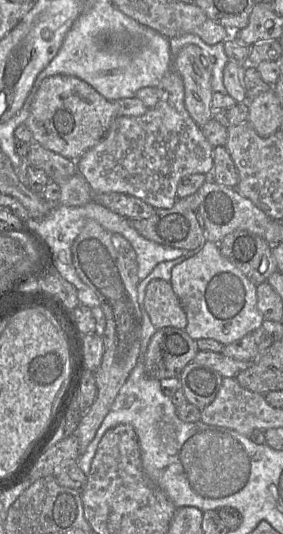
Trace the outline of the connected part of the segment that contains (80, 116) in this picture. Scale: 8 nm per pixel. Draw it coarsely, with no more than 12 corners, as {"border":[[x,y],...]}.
{"border":[[71,75],[45,78],[25,124],[33,140],[77,161],[117,117]]}

